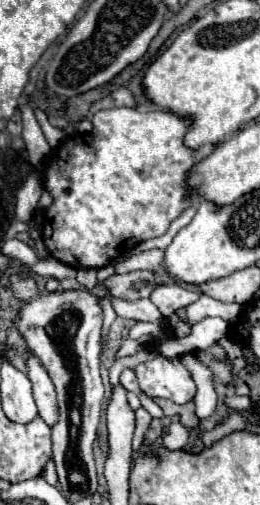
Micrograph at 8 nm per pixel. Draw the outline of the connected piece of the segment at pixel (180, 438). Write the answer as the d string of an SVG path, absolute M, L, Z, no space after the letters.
M173 422L169 426L169 434L161 438L161 442L167 450L179 450L187 444L187 440L189 440L189 430L183 428L179 422Z

